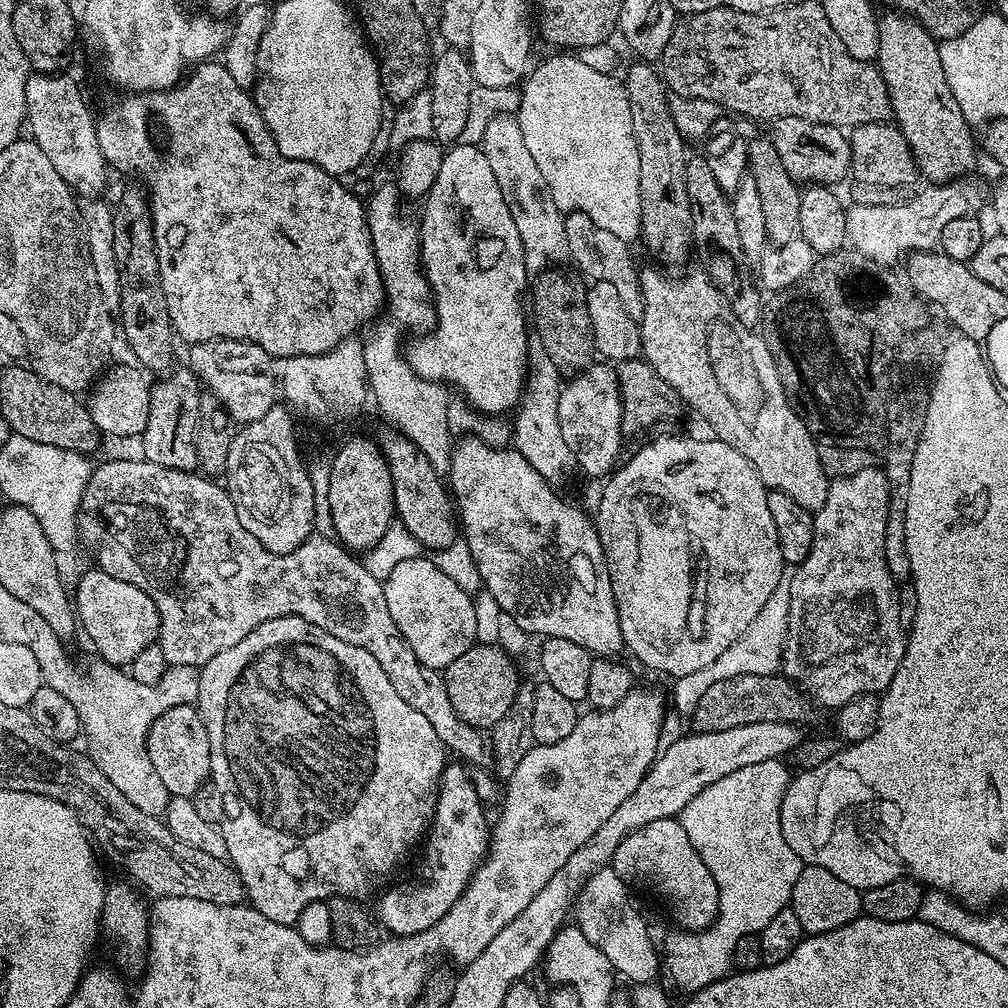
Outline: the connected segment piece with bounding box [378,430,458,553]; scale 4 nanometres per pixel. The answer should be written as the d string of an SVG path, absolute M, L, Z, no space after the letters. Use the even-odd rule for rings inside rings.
M387 431L378 436L378 443L390 466L398 523L420 543L421 549L432 548L433 553L442 552L458 540L458 512L453 497L441 473L436 472L426 454L400 431Z

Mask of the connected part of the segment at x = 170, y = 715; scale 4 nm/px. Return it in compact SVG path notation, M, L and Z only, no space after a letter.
M175 704L157 716L146 737L146 750L150 754L154 771L158 773L158 778L162 778L162 786L166 786L169 797L191 798L203 784L209 783L212 774L210 738L206 734L200 712L193 705Z

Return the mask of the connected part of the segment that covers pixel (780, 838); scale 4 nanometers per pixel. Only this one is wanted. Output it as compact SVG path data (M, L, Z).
M783 759L754 762L754 766L742 766L742 770L734 770L734 774L726 774L726 778L718 778L718 782L706 786L706 790L702 790L702 794L690 798L688 805L680 811L678 819L682 826L682 830L686 830L686 835L690 837L690 842L694 842L694 850L698 850L698 854L702 854L702 862L706 862L706 866L710 866L710 874L714 874L714 882L718 882L718 890L720 891L720 914L709 928L704 928L700 932L675 930L676 932L670 933L664 940L664 948L662 946L662 960L666 965L666 972L668 968L669 978L684 991L684 994L700 992L706 986L723 980L725 976L729 975L734 968L732 962L734 958L734 946L738 946L738 942L742 938L759 934L759 932L774 919L774 914L778 914L778 910L787 908L790 905L791 892L794 890L794 882L797 881L805 863L798 858L798 854L794 854L794 850L790 850L790 846L786 842L784 831L780 825L781 808L784 802L784 795L788 790L789 781L790 768Z

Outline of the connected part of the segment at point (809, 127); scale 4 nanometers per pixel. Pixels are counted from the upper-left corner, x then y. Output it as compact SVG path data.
M778 118L771 121L770 128L774 150L778 150L778 158L782 158L782 166L786 166L786 174L790 174L792 180L804 186L836 186L839 180L849 179L852 151L845 129L832 124L810 122L806 118Z

